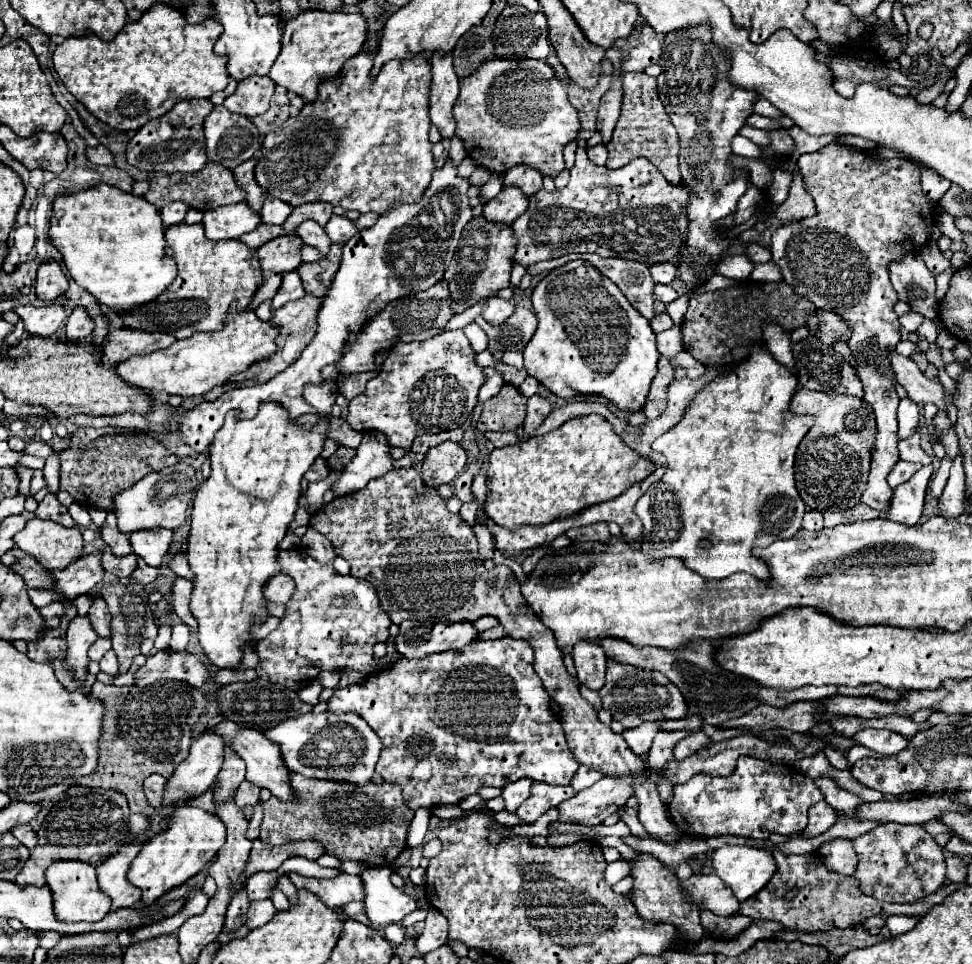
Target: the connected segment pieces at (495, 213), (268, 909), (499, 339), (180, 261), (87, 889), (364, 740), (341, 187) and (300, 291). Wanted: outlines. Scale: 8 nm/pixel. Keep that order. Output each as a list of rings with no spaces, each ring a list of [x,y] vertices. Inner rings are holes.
[[[504,187],[492,201],[488,201],[482,209],[482,217],[490,223],[512,225],[512,221],[522,215],[528,207],[528,199],[520,195],[518,187]]]
[[[270,899],[252,901],[252,903],[250,903],[250,909],[248,909],[248,921],[246,921],[246,925],[248,925],[250,931],[252,931],[252,929],[256,929],[256,927],[266,925],[274,915],[276,915],[276,909],[274,909],[274,905],[272,905]]]
[[[516,307],[516,311],[512,313],[512,317],[508,317],[502,325],[498,327],[490,327],[490,325],[482,325],[484,331],[490,337],[490,351],[524,351],[524,347],[528,345],[528,341],[532,339],[536,327],[538,327],[538,319],[534,315],[534,311],[524,309],[524,307]]]
[[[172,225],[166,229],[166,255],[174,257],[178,265],[178,277],[168,285],[168,289],[152,299],[150,303],[142,307],[134,307],[132,311],[108,311],[104,317],[110,321],[112,315],[120,319],[120,327],[124,329],[138,329],[138,331],[158,331],[158,333],[170,333],[176,339],[186,339],[196,331],[216,331],[220,323],[224,323],[224,315],[228,313],[228,307],[232,301],[238,303],[238,309],[244,311],[248,303],[252,301],[252,295],[256,293],[256,287],[260,287],[260,261],[256,259],[256,251],[250,247],[244,247],[244,243],[238,243],[238,239],[212,243],[204,237],[204,227],[198,225]]]
[[[60,861],[52,863],[46,873],[46,885],[52,891],[52,905],[54,905],[54,917],[64,923],[78,923],[78,921],[88,921],[96,923],[102,921],[108,913],[108,899],[100,891],[98,881],[96,881],[96,867],[90,863],[80,863],[80,861]]]
[[[330,711],[284,719],[278,725],[268,727],[264,735],[280,747],[280,755],[288,771],[302,773],[312,779],[368,783],[382,749],[378,735],[368,727],[368,723],[358,719],[358,715],[330,715]]]
[[[368,51],[358,53],[356,57],[348,59],[344,63],[344,67],[338,73],[338,81],[340,83],[332,83],[332,79],[324,81],[318,87],[318,99],[314,103],[306,103],[300,111],[300,115],[296,117],[288,117],[284,125],[280,125],[278,129],[270,131],[264,141],[262,141],[262,149],[256,155],[256,167],[254,167],[254,177],[256,183],[268,191],[268,195],[272,195],[274,199],[280,199],[292,207],[304,205],[304,203],[312,203],[312,201],[322,201],[322,203],[332,203],[332,205],[340,205],[342,209],[354,209],[358,213],[376,213],[376,215],[384,215],[386,211],[390,211],[394,207],[394,203],[418,203],[424,195],[424,191],[428,189],[428,183],[432,181],[432,171],[436,169],[434,165],[434,157],[432,157],[432,143],[428,141],[428,131],[430,131],[430,117],[428,117],[428,93],[430,93],[430,63],[424,59],[424,55],[416,55],[412,59],[396,59],[396,61],[388,61],[382,71],[378,73],[376,79],[370,77],[370,69],[372,69],[372,59],[374,55],[370,55]]]
[[[286,271],[282,275],[282,285],[278,289],[278,293],[272,299],[272,311],[280,309],[282,305],[286,305],[288,301],[296,301],[300,297],[304,297],[304,287],[302,287],[302,279],[298,275],[298,271]]]

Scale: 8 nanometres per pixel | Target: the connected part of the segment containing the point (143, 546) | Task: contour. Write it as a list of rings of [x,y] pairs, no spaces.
[[[158,527],[152,531],[140,531],[140,533],[136,531],[128,539],[130,539],[134,555],[144,559],[146,565],[160,567],[168,553],[170,543],[172,543],[172,535],[174,535],[172,531]]]

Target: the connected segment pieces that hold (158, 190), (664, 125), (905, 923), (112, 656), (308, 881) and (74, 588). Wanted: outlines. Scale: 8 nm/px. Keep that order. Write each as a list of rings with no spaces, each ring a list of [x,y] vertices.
[[[208,161],[204,165],[204,169],[200,169],[196,173],[154,175],[150,179],[150,189],[146,193],[146,199],[158,209],[162,209],[164,205],[168,205],[172,201],[184,201],[188,207],[192,207],[196,211],[208,211],[218,205],[232,205],[232,203],[244,201],[244,191],[240,191],[240,187],[236,187],[232,171],[228,171],[226,167],[220,167],[218,163]]]
[[[624,73],[624,95],[622,95],[622,113],[616,123],[616,131],[612,135],[612,141],[608,143],[608,169],[618,169],[630,163],[638,157],[648,157],[652,165],[668,179],[670,185],[680,185],[680,169],[678,169],[678,151],[680,141],[676,135],[676,129],[672,123],[668,123],[668,115],[664,111],[664,105],[658,99],[656,91],[656,77],[650,77],[646,73]]]
[[[892,915],[888,917],[886,925],[892,925],[892,935],[902,935],[906,931],[910,931],[912,927],[916,927],[920,917],[908,917],[908,915]]]
[[[108,651],[104,655],[104,659],[100,661],[100,669],[108,675],[118,675],[118,661],[116,661],[116,653],[114,651]]]
[[[288,873],[292,883],[298,889],[310,891],[320,901],[324,901],[328,907],[342,907],[350,901],[360,901],[364,895],[364,887],[358,879],[358,875],[336,875],[332,879],[314,879],[314,877],[302,877],[298,873]]]
[[[86,555],[76,559],[72,567],[64,571],[52,571],[54,591],[64,599],[72,601],[78,595],[88,595],[102,581],[104,569],[100,567],[100,555]]]

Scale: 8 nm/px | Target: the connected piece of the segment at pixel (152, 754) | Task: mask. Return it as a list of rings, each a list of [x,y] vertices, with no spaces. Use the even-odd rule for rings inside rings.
[[[96,681],[92,687],[92,697],[104,705],[98,753],[100,763],[96,769],[102,771],[102,787],[124,793],[130,811],[142,813],[148,807],[148,799],[142,791],[142,781],[152,773],[170,777],[178,763],[188,757],[192,731],[208,699],[204,693],[194,687],[186,687],[184,683],[154,683],[148,687],[148,691],[144,691],[136,685],[114,687],[100,681]]]

